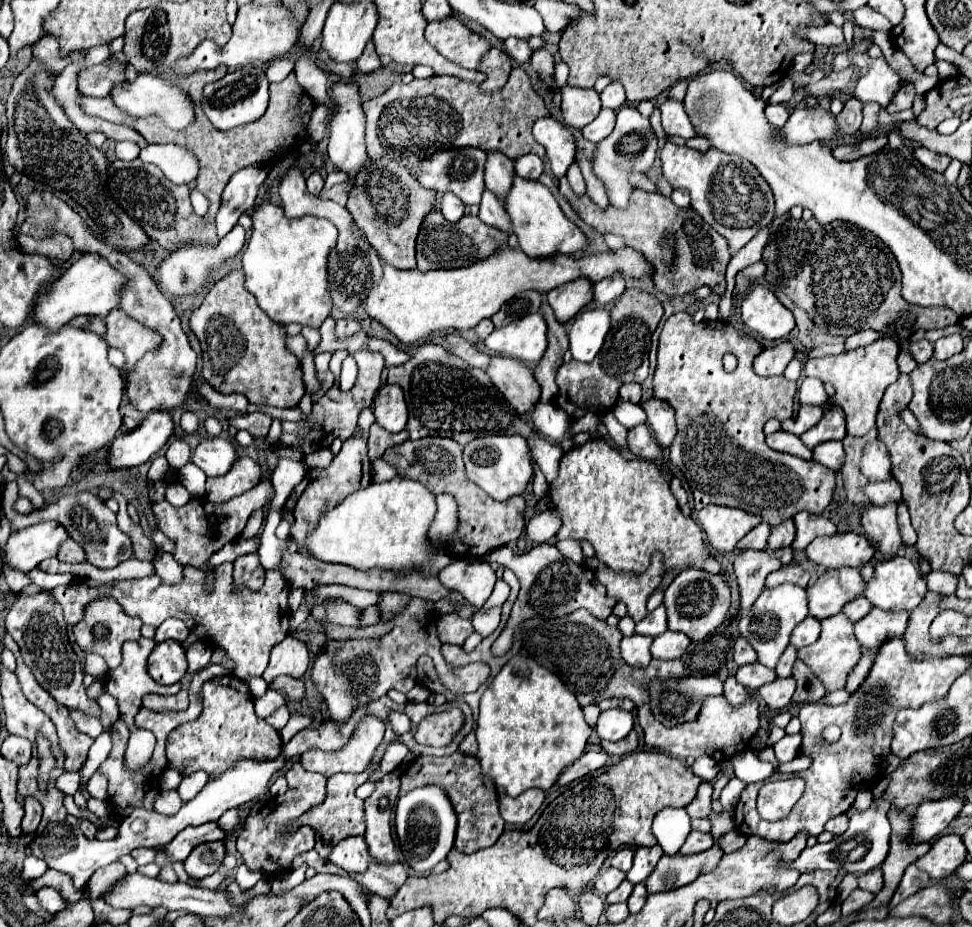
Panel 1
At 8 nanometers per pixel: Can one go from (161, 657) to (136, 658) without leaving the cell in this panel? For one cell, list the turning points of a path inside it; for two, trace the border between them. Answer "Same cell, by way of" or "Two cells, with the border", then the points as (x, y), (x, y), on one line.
Two cells, with the border (157, 643), (147, 661), (147, 669), (150, 676), (156, 682), (163, 685), (180, 683)

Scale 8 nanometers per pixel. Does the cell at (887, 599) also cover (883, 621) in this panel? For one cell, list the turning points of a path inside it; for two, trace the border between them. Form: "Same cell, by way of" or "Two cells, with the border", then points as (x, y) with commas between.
Two cells, with the border (873, 607), (879, 608), (880, 610), (894, 612), (899, 612), (902, 610), (910, 611)

